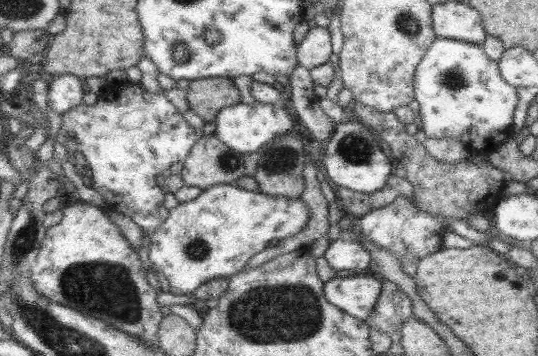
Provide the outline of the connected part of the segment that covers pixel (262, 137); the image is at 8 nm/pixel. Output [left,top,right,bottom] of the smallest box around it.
[215,103,295,154]

